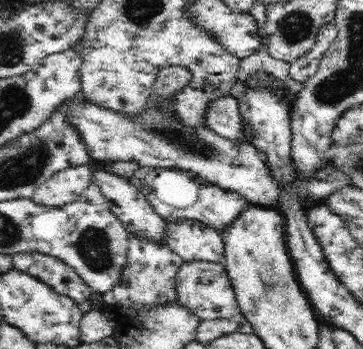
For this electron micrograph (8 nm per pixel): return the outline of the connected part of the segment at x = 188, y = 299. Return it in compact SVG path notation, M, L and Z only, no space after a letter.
M184 261L176 273L176 295L178 301L192 309L201 320L237 319L242 315L226 266L217 261Z

